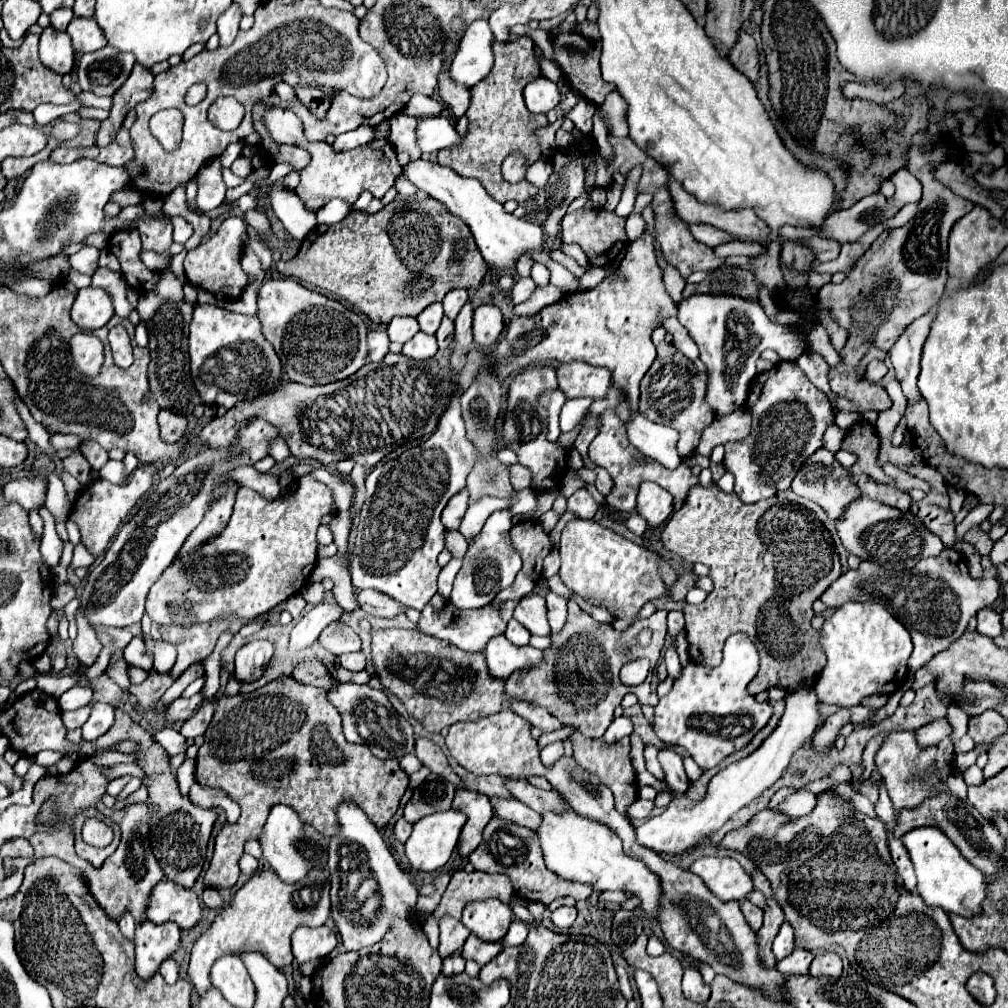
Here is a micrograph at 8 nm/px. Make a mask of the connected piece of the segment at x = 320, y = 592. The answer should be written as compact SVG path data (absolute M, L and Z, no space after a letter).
M315 584L315 586L311 586L309 590L301 592L301 596L305 598L305 602L307 602L307 604L315 606L315 604L319 604L319 602L323 600L323 596L325 596L325 590L323 590L323 586L321 586L321 584Z

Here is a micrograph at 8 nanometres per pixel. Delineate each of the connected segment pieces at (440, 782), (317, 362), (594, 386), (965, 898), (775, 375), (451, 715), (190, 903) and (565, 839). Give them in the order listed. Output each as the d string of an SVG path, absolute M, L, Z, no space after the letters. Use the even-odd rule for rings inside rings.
M429 774L421 786L413 790L411 800L405 804L403 818L411 824L433 812L449 810L455 786L437 774Z
M293 278L269 280L261 286L257 318L263 336L281 358L285 376L293 382L305 386L331 384L355 374L367 364L367 328L363 320L337 300L313 292Z
M569 362L557 368L559 390L567 394L567 398L601 398L605 396L611 384L611 372L607 368L595 368L583 362Z
M913 828L901 836L901 842L907 848L909 858L915 866L917 892L925 900L925 904L941 906L945 912L953 912L965 918L971 918L979 912L981 902L987 894L983 874L977 868L969 866L969 862L959 854L959 850L939 828Z
M789 362L777 364L769 372L759 374L755 384L759 386L759 396L755 396L751 390L749 400L747 400L747 406L753 412L751 434L741 442L725 444L725 460L723 460L723 466L735 476L735 494L739 496L743 504L753 504L763 498L775 496L779 490L787 490L797 470L801 468L801 464L817 448L821 448L823 434L833 424L833 408L827 396L807 380L807 376L801 372L799 366L789 364Z
M403 630L403 634L375 634L373 638L373 664L377 668L377 674L381 678L381 684L399 696L399 700L405 704L409 716L419 720L427 732L441 732L443 728L461 722L461 720L479 720L481 716L499 712L503 706L503 680L497 680L489 676L487 664L485 664L485 654L469 654L461 652L457 646L419 634L419 650L409 650L413 646L411 632Z
M163 880L151 890L143 916L155 924L171 920L179 928L193 928L201 920L201 902L193 890Z
M505 778L505 786L509 788L513 798L521 800L535 812L543 812L541 824L537 828L537 836L539 836L539 844L543 850L545 866L549 870L553 870L565 880L577 880L577 882L591 884L597 892L629 890L637 898L641 898L643 902L641 910L645 914L649 916L657 914L661 882L657 880L653 872L649 872L649 868L645 868L645 864L641 864L641 860L631 860L629 856L625 856L621 848L621 840L613 834L611 828L607 828L605 824L593 818L581 816L573 810L565 810L569 806L559 798L559 792L539 790L531 786L525 778ZM547 810L553 810L553 812L547 812Z

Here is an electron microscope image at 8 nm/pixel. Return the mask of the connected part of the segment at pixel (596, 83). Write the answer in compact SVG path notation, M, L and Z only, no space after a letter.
M553 32L551 44L555 52L555 60L561 66L565 80L573 92L577 92L581 98L591 102L593 106L601 106L605 102L605 96L615 90L615 84L605 82L600 71L601 42L589 40L577 32Z

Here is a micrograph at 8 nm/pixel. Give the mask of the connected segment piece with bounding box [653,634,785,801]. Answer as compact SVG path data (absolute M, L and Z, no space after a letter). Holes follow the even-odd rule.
M733 634L725 642L723 662L717 668L689 662L681 670L671 692L667 696L659 698L659 704L653 708L655 710L653 730L655 730L657 738L669 746L685 748L689 752L689 756L705 770L696 781L690 783L690 787L685 793L688 798L696 801L703 799L708 783L715 774L731 763L747 758L763 744L765 738L759 738L759 736L755 738L755 734L761 728L763 728L763 732L769 732L769 734L777 728L777 724L783 716L785 704L775 702L775 712L779 712L779 714L773 716L771 704L759 704L747 692L747 684L755 678L757 670L759 670L757 648L753 648L753 642L749 640L749 636ZM771 716L773 716L773 720L769 720ZM735 752L739 752L739 754L735 754ZM731 754L735 754L735 756L731 756Z

